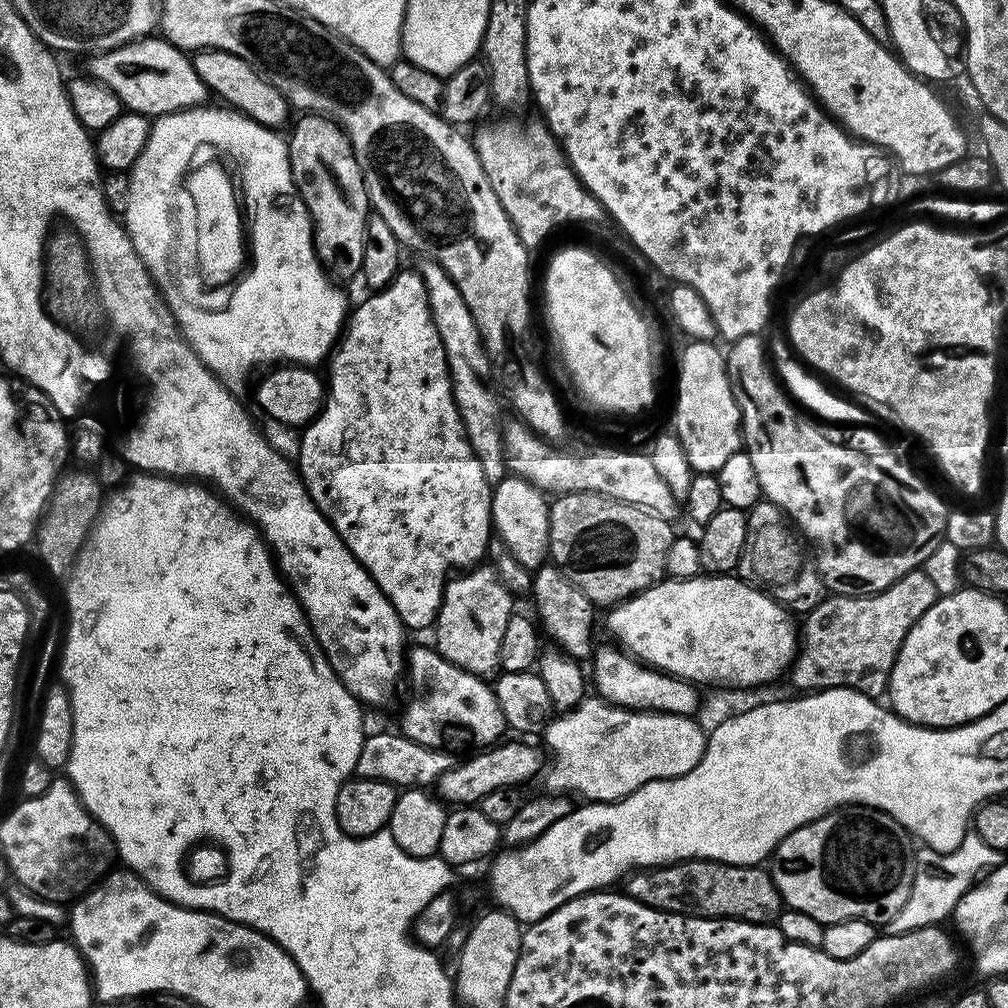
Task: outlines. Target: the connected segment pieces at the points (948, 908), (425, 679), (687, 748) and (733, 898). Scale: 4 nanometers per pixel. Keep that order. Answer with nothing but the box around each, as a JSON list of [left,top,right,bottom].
[[884,832,1003,934],[402,646,506,750],[542,698,708,802],[622,860,782,924]]

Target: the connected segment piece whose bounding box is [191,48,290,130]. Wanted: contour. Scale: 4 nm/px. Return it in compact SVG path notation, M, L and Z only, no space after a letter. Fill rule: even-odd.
M202 48L191 57L191 62L194 66L194 74L202 78L209 93L213 97L221 96L227 107L247 116L255 124L261 124L265 130L280 130L284 123L285 125L289 123L290 105L284 95L242 58L226 50Z

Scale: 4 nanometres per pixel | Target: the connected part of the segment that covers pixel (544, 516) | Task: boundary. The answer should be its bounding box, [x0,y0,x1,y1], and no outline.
[492,475,549,570]

